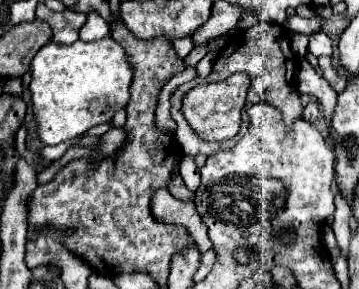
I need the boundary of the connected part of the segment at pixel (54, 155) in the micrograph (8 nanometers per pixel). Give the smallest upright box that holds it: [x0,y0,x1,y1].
[40,136,82,161]

